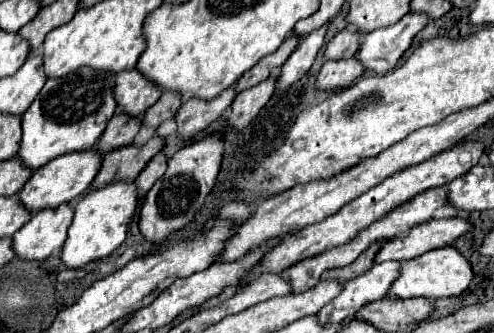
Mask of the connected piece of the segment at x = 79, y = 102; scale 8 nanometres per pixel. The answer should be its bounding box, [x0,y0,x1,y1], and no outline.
[19,67,117,169]

